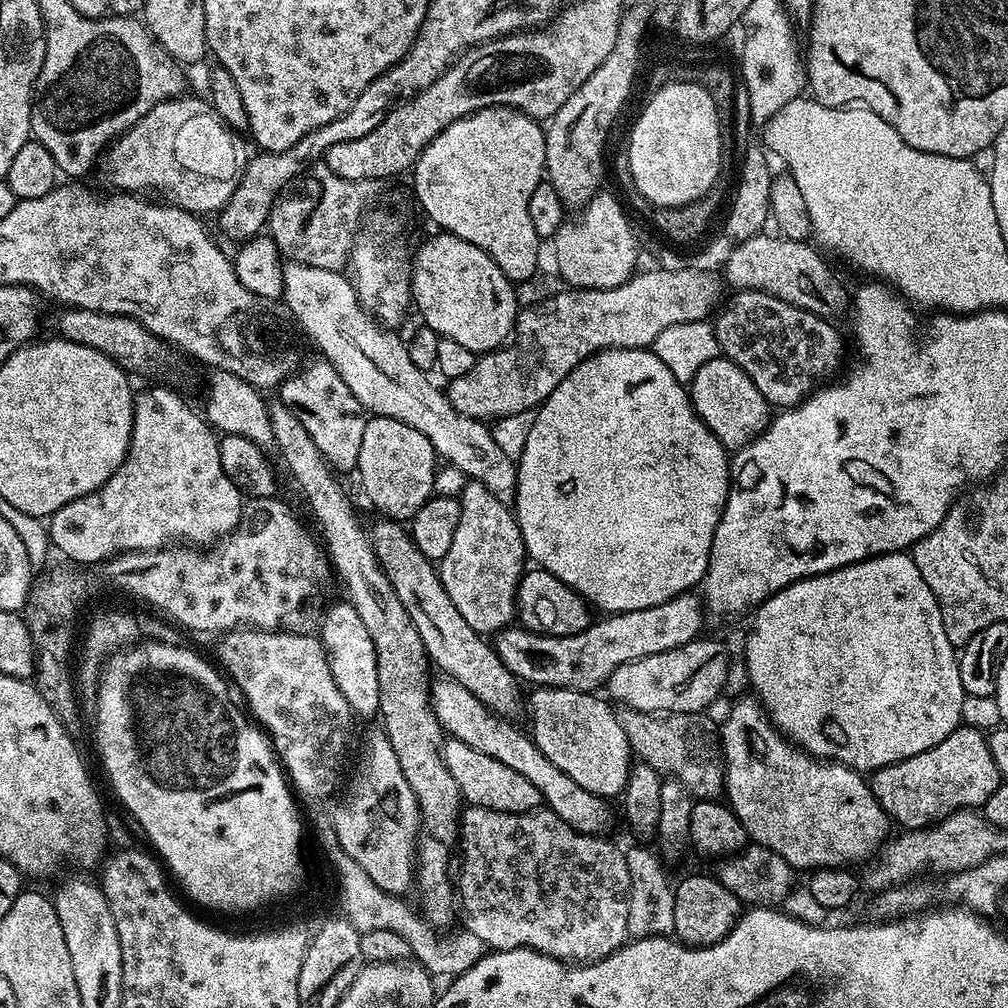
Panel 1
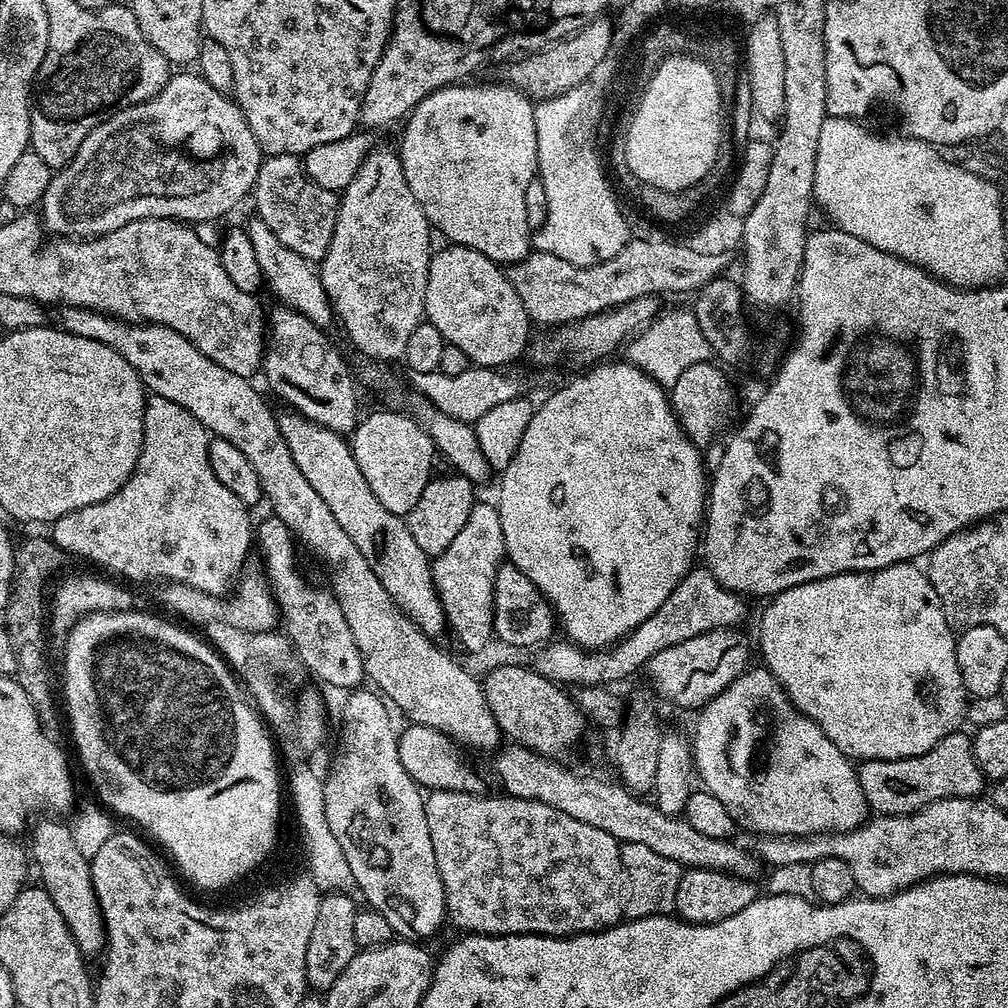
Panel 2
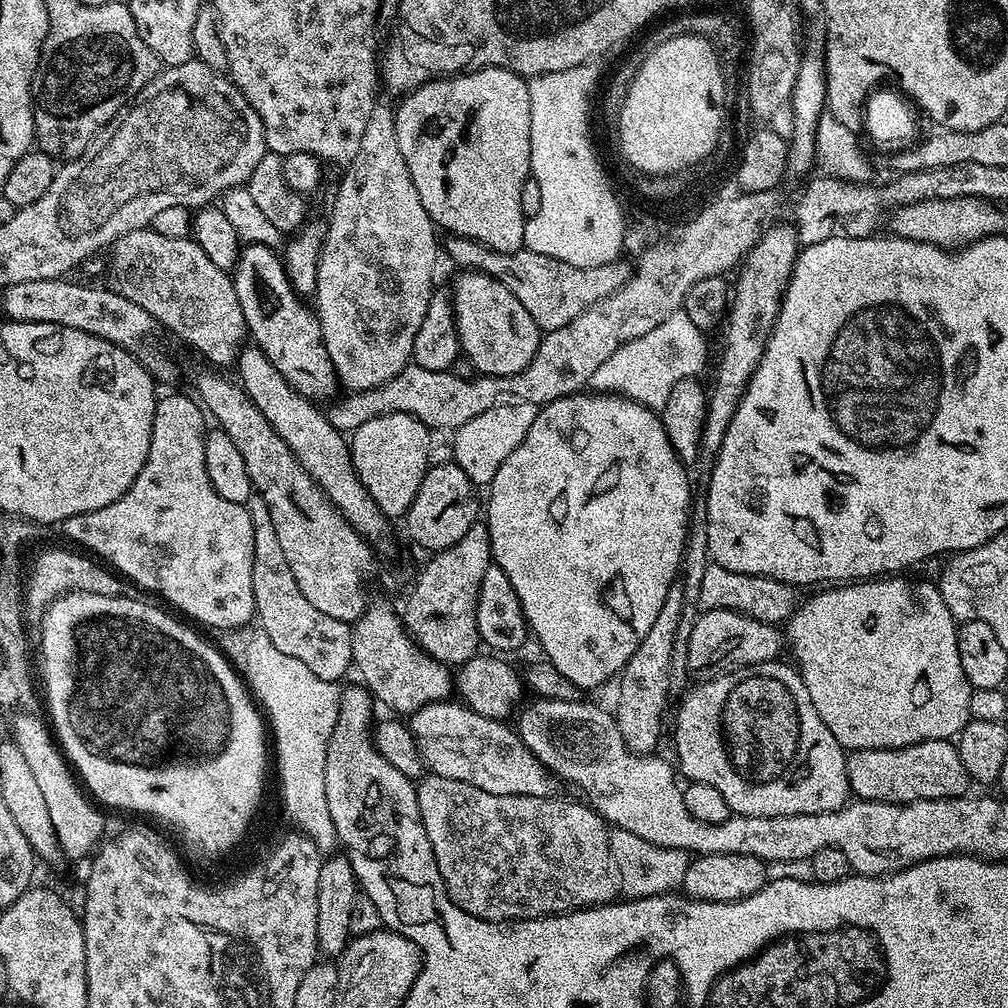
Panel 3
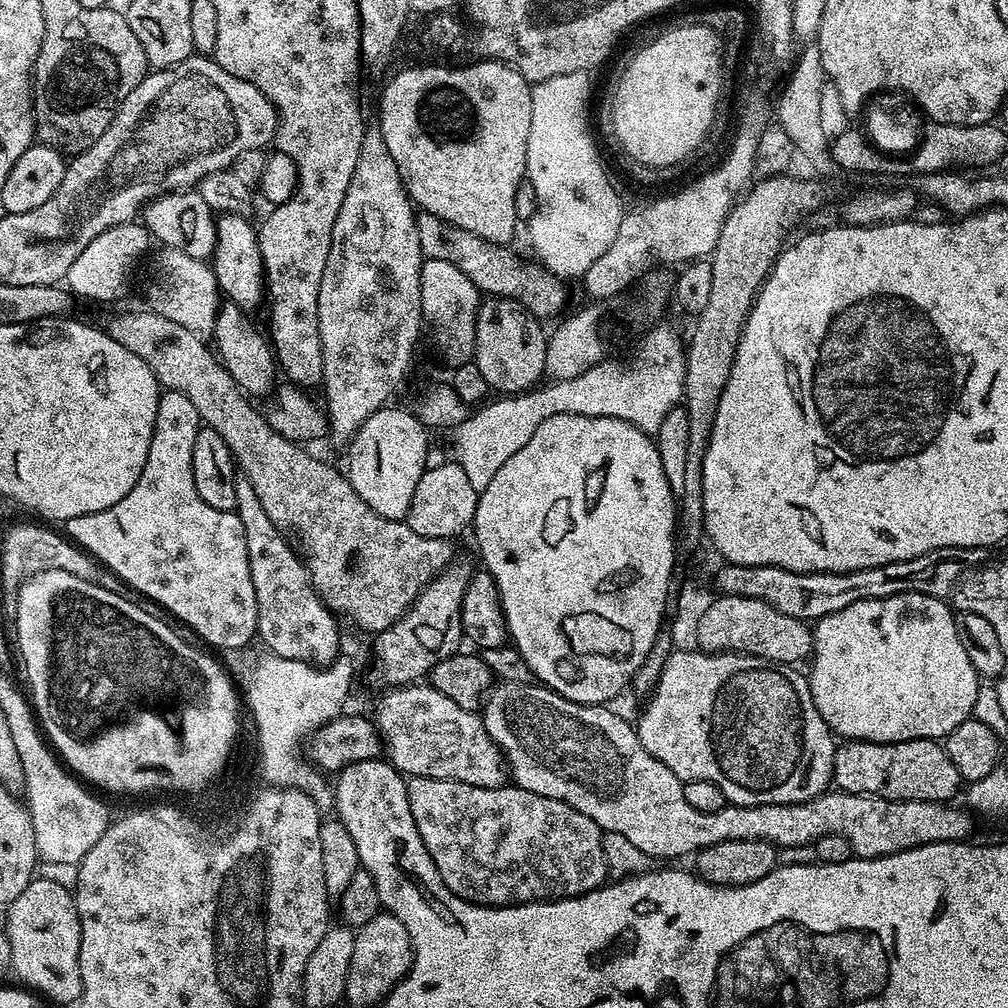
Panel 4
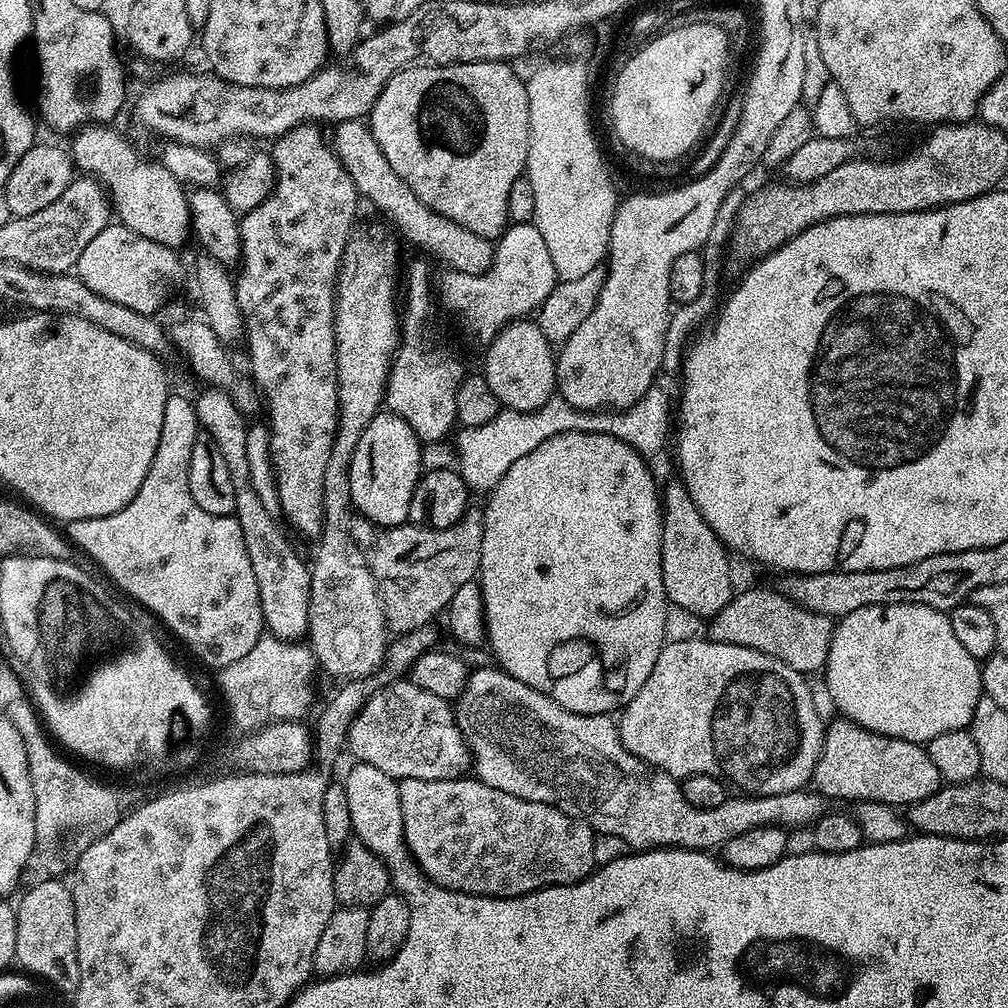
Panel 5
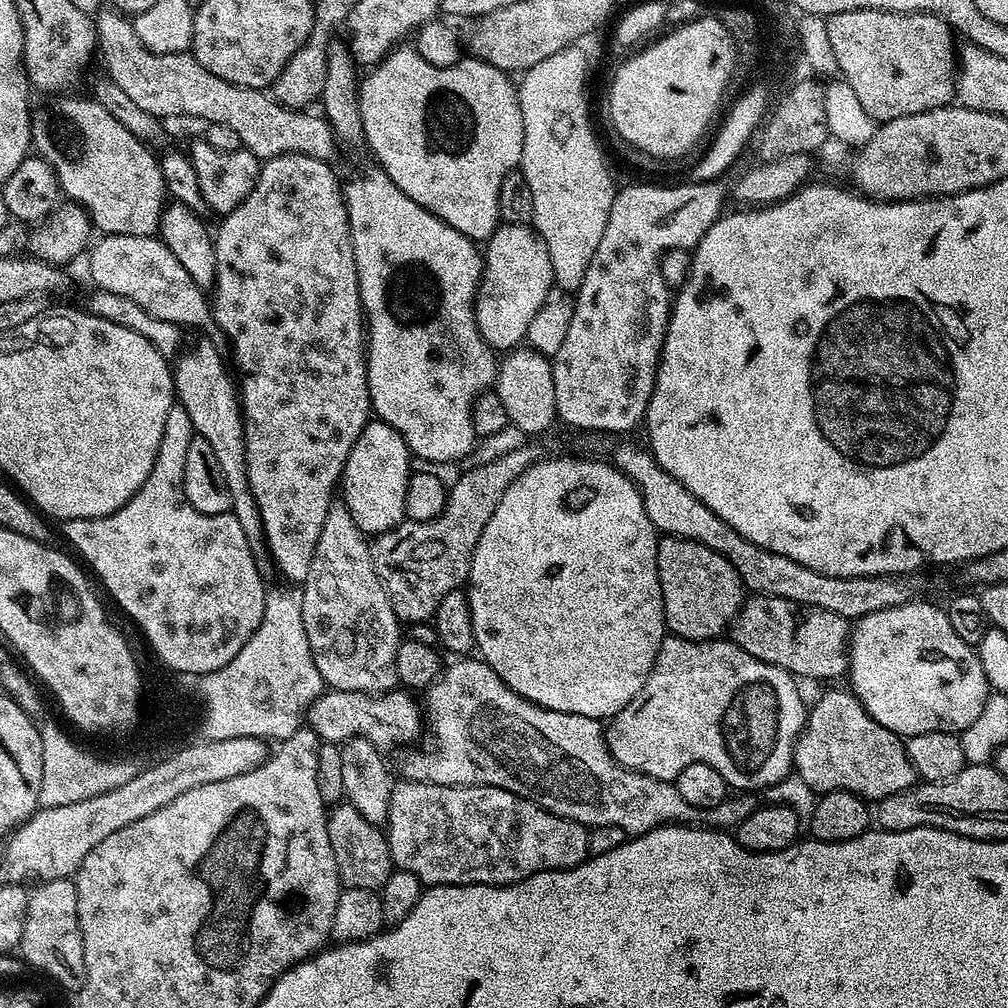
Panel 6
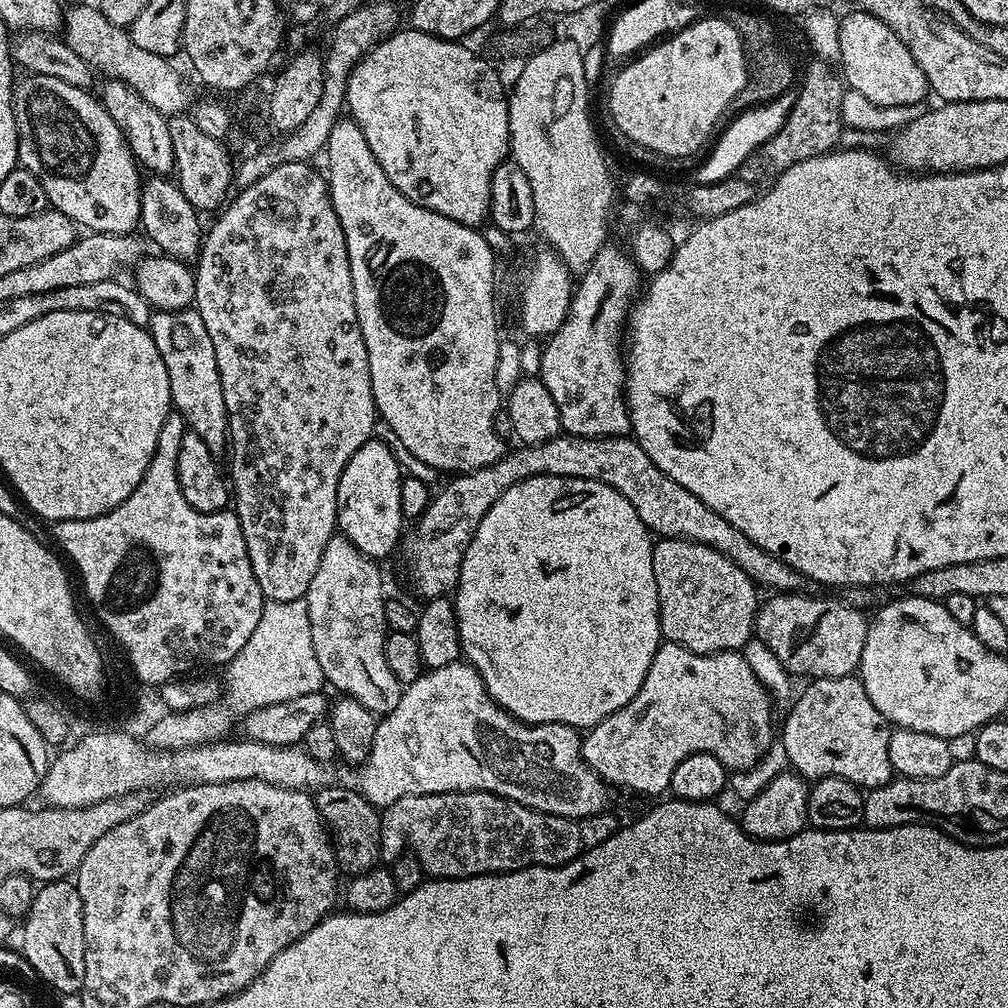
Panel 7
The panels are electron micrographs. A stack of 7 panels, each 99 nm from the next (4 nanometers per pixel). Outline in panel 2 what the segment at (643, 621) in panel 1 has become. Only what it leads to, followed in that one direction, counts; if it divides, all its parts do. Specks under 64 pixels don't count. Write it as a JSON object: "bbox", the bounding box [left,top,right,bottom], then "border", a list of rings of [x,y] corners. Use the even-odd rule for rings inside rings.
{"bbox":[534,566,749,686],"border":[[[696,566],[688,571],[670,598],[666,598],[650,618],[646,618],[646,622],[615,641],[609,652],[587,652],[587,647],[556,638],[543,645],[544,653],[534,661],[534,667],[545,678],[561,686],[608,686],[612,684],[611,680],[624,680],[639,668],[641,671],[658,650],[678,646],[678,642],[686,642],[686,638],[698,638],[698,634],[706,634],[715,628],[740,626],[748,616],[747,603],[749,601],[741,593],[722,586],[708,567]]]}

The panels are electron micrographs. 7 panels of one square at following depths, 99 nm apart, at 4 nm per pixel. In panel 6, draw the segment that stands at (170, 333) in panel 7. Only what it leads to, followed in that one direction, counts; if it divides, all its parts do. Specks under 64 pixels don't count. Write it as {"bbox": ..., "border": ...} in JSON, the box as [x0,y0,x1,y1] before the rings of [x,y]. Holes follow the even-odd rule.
{"bbox":[175,339,268,558],"border":[[[208,339],[198,340],[189,352],[181,351],[175,357],[176,400],[184,407],[186,414],[190,414],[193,433],[206,438],[206,442],[210,442],[210,447],[214,449],[222,475],[226,478],[226,486],[230,486],[231,513],[238,518],[246,534],[246,542],[250,542],[252,553],[258,558],[264,558],[268,556],[268,545],[264,543],[262,514],[258,514],[258,506],[254,502],[254,494],[250,490],[250,478],[246,470],[244,413],[240,410],[238,388],[230,368],[228,373],[228,368],[224,365],[225,357],[218,354]]]}

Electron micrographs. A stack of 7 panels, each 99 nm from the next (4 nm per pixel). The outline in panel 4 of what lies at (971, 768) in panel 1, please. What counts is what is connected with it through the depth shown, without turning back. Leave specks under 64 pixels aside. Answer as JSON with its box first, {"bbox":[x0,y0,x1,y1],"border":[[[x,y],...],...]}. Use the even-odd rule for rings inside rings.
{"bbox":[832,740,962,802],"border":[[[869,740],[841,743],[834,754],[832,784],[839,791],[887,800],[935,800],[948,802],[962,781],[958,766],[950,762],[943,743],[935,740],[907,740],[875,744]]]}

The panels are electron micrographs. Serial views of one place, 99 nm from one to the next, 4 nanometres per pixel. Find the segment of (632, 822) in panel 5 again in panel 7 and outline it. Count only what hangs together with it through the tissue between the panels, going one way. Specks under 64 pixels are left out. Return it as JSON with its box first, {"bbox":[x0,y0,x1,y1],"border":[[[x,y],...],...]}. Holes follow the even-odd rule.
{"bbox":[350,662,610,822],"border":[[[457,662],[441,668],[429,668],[421,672],[417,680],[406,685],[398,698],[398,706],[394,706],[394,710],[387,713],[377,723],[374,742],[370,746],[370,754],[366,757],[364,763],[353,771],[356,773],[353,774],[350,784],[351,787],[355,788],[357,792],[361,792],[370,803],[376,805],[377,809],[380,810],[387,808],[389,804],[398,802],[398,798],[406,798],[407,796],[446,794],[447,792],[493,792],[499,796],[510,798],[522,806],[530,806],[539,812],[564,816],[567,820],[579,822],[590,814],[605,811],[609,807],[608,792],[610,793],[609,785],[601,780],[598,773],[590,770],[590,766],[584,761],[584,755],[580,752],[581,743],[581,733],[565,724],[524,724],[520,720],[514,719],[509,712],[504,708],[498,707],[492,701],[486,686],[482,682],[482,678],[472,669],[471,664]]]}

